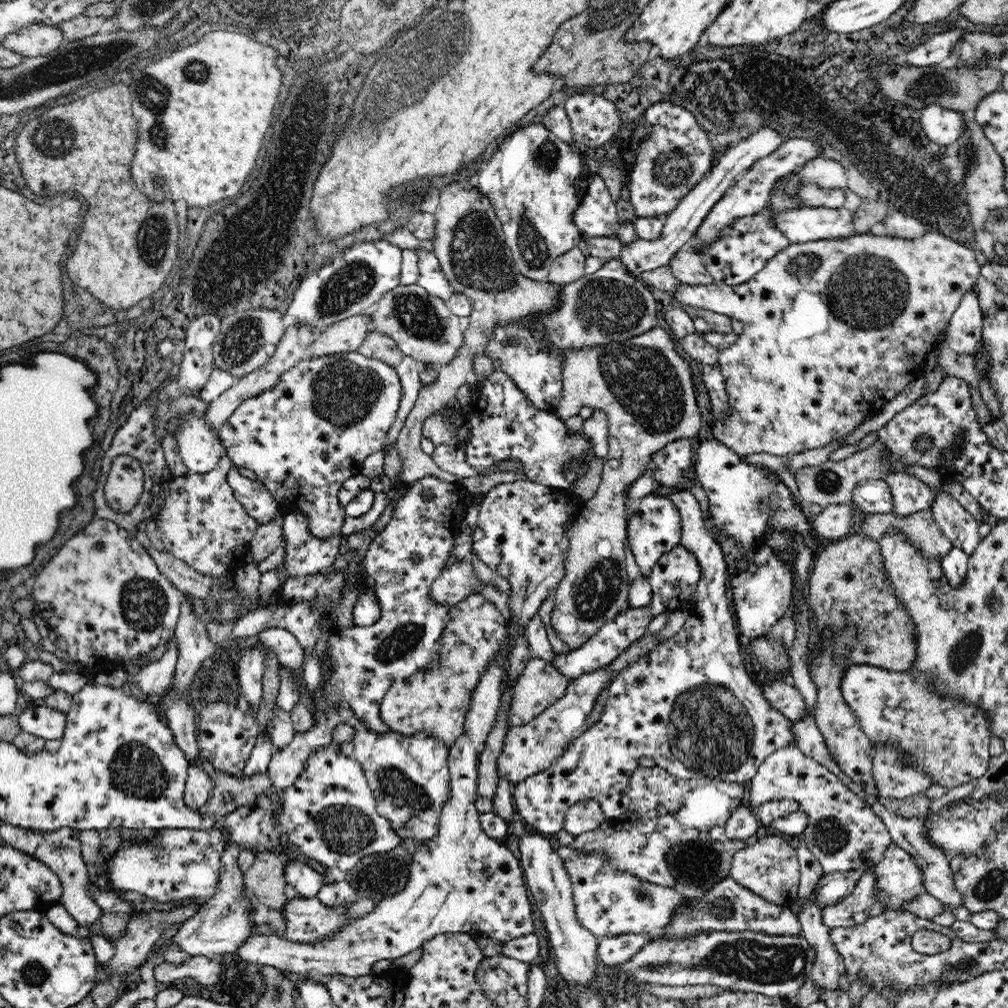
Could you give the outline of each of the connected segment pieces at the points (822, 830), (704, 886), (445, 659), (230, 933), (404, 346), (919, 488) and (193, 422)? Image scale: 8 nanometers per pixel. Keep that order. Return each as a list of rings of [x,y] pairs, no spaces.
[[[797,746],[787,747],[772,752],[764,759],[764,762],[756,770],[756,774],[749,780],[750,805],[753,812],[764,803],[771,800],[792,799],[799,802],[799,808],[808,815],[808,828],[804,832],[808,848],[812,850],[814,857],[818,860],[822,868],[822,876],[835,872],[867,871],[884,857],[892,836],[886,829],[886,825],[874,811],[872,807],[852,793],[838,777],[820,764],[816,759],[806,756]]]
[[[688,840],[686,843],[676,844],[668,852],[668,865],[670,865],[670,871],[676,879],[676,883],[708,891],[714,884],[721,882],[722,878],[730,876],[734,854],[747,848],[750,842],[750,840],[729,840],[726,843],[710,840]]]
[[[476,592],[467,596],[464,600],[451,606],[452,620],[443,632],[443,650],[440,651],[439,667],[416,673],[407,679],[396,681],[388,689],[380,703],[378,715],[384,722],[385,728],[403,734],[404,736],[428,736],[436,737],[444,741],[449,747],[460,738],[464,730],[464,714],[470,704],[470,692],[474,690],[478,676],[492,660],[496,660],[496,654],[502,646],[506,646],[506,621],[497,605],[490,599]]]
[[[216,816],[212,820],[212,830],[221,832],[225,838],[225,846],[223,848],[223,856],[221,857],[220,868],[220,890],[212,900],[204,902],[204,906],[186,922],[183,922],[179,928],[162,942],[162,946],[153,948],[157,956],[165,958],[168,954],[167,950],[170,947],[176,946],[180,950],[187,952],[189,957],[210,957],[220,956],[225,952],[234,954],[236,948],[252,935],[254,923],[250,918],[249,898],[247,898],[247,890],[245,890],[245,880],[243,879],[244,872],[239,870],[238,860],[242,850],[240,844],[234,843],[230,837],[228,826],[222,823],[223,817]]]
[[[418,283],[410,286],[400,284],[385,292],[370,315],[375,330],[387,334],[396,341],[404,355],[424,366],[436,369],[448,366],[464,348],[466,320],[456,316],[442,299],[428,295]]]
[[[890,474],[885,482],[894,497],[894,512],[910,516],[914,512],[931,508],[934,502],[933,488],[914,476],[907,474]]]
[[[186,414],[182,421],[186,421],[186,426],[178,434],[177,447],[188,472],[210,472],[220,462],[225,446],[219,436],[208,429],[204,418]]]

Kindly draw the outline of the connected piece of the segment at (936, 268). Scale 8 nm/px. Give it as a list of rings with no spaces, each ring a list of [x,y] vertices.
[[[931,228],[921,237],[908,240],[898,237],[873,235],[872,233],[852,235],[842,239],[812,240],[810,242],[790,243],[776,253],[766,266],[755,274],[748,282],[739,285],[686,285],[681,284],[674,297],[688,306],[699,310],[711,310],[725,314],[731,319],[736,318],[743,324],[742,333],[736,342],[719,352],[717,367],[726,380],[726,390],[732,403],[732,416],[726,422],[715,422],[713,433],[717,440],[731,448],[736,454],[774,454],[786,456],[826,446],[830,440],[838,440],[848,432],[856,429],[864,421],[880,414],[890,400],[896,398],[899,392],[911,387],[913,380],[918,377],[927,356],[937,351],[940,344],[940,334],[944,334],[954,311],[960,306],[962,297],[973,290],[976,278],[980,276],[980,266],[976,261],[974,251],[968,249],[945,235]]]

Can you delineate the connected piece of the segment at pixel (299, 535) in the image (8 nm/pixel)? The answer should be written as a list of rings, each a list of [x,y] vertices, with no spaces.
[[[286,512],[282,520],[282,543],[284,543],[284,558],[276,567],[280,582],[287,578],[298,578],[315,575],[327,568],[336,560],[340,552],[340,541],[338,535],[332,535],[328,540],[320,540],[308,533],[307,521],[302,512],[292,514]]]

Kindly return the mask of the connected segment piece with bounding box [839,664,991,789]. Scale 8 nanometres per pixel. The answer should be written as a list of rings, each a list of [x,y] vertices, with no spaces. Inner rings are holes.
[[[852,664],[848,666],[840,676],[840,694],[854,711],[855,718],[862,730],[870,737],[872,746],[880,742],[897,744],[903,750],[902,753],[911,753],[911,762],[921,766],[934,780],[935,784],[941,784],[946,788],[954,788],[971,782],[974,778],[980,778],[988,770],[991,756],[989,753],[990,721],[984,717],[980,707],[966,705],[954,699],[944,699],[942,695],[930,693],[930,687],[918,680],[918,677],[910,675],[908,671],[896,672],[880,668],[872,664]],[[900,708],[904,710],[904,717],[898,722],[890,720],[888,716],[892,710]]]

